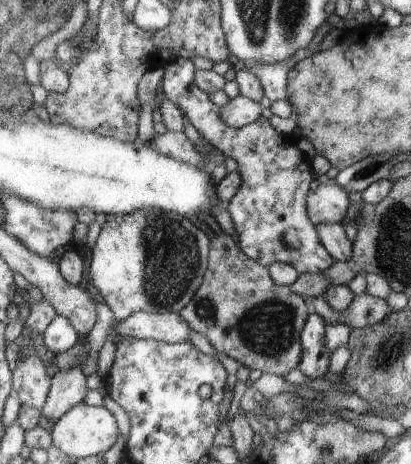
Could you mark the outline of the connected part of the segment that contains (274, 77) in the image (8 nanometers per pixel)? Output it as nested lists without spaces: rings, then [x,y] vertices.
[[[321,46],[315,48],[315,50],[297,50],[289,60],[285,62],[279,62],[279,64],[272,65],[261,65],[258,63],[249,63],[245,66],[247,70],[254,72],[255,76],[259,78],[261,86],[263,88],[264,97],[271,100],[271,102],[276,102],[277,100],[284,100],[287,97],[287,72],[300,62],[301,58],[306,56],[313,56],[319,51],[323,51]]]

